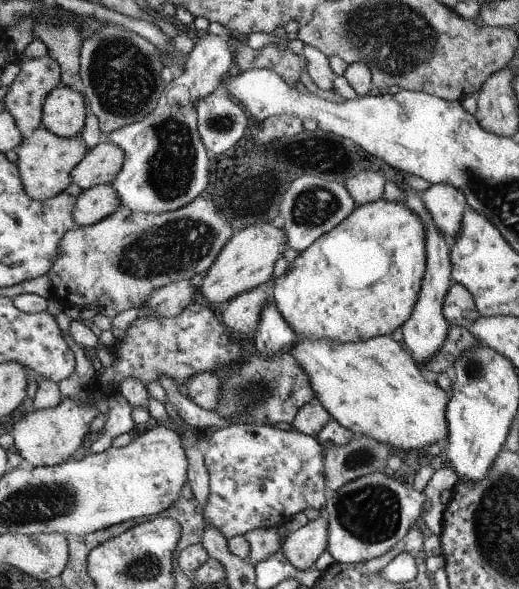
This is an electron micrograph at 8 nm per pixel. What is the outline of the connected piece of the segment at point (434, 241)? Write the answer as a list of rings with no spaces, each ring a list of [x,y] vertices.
[[[407,187],[407,191],[403,191],[405,205],[409,209],[413,209],[421,219],[425,221],[427,231],[426,235],[426,275],[422,281],[422,289],[418,298],[418,303],[414,307],[414,313],[402,325],[402,334],[404,335],[403,345],[413,355],[415,363],[419,367],[424,368],[424,363],[435,355],[439,348],[443,345],[447,332],[451,323],[447,321],[445,312],[443,312],[443,299],[446,299],[447,293],[451,287],[451,271],[452,261],[449,261],[449,249],[447,243],[443,239],[442,231],[436,226],[432,215],[429,213],[426,204],[422,200],[419,192],[411,187]]]

